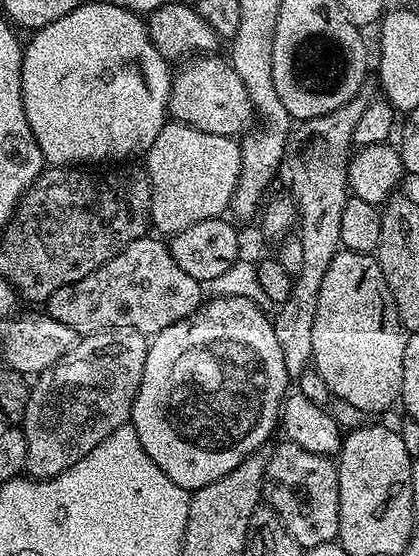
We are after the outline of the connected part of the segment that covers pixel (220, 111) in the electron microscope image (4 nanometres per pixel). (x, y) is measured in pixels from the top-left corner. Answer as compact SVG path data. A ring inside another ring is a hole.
M217 55L194 56L184 62L186 65L178 73L176 70L172 74L167 113L174 122L190 125L211 135L237 135L242 132L241 124L251 117L249 96L243 87L243 79L235 75L228 60L224 56L213 56Z

